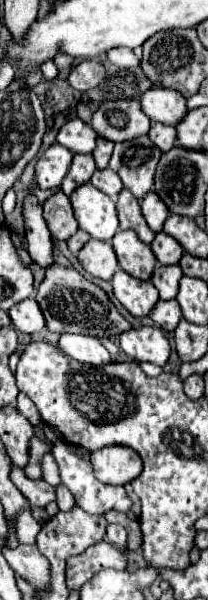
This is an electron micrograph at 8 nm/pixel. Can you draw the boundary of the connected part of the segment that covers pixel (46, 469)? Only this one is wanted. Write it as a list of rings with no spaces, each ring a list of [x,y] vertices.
[[[46,453],[42,457],[42,479],[50,485],[58,485],[60,483],[60,475],[58,475],[58,465],[54,461],[54,457],[50,453]]]

